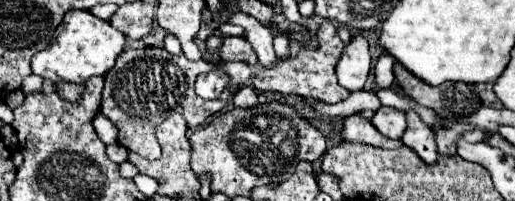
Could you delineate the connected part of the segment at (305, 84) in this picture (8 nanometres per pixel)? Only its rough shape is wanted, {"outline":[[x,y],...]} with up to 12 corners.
{"outline":[[334,25],[316,29],[318,49],[302,48],[254,75],[260,93],[338,103],[342,55]]}

